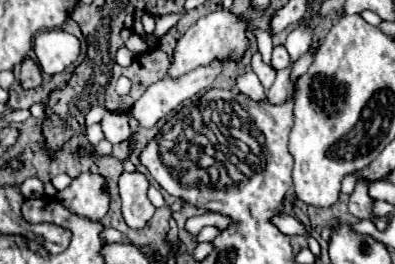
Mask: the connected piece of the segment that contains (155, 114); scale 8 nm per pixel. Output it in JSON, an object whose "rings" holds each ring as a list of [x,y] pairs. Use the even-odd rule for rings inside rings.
{"rings":[[[211,61],[209,65],[197,67],[195,71],[179,79],[161,79],[147,87],[147,91],[131,107],[131,115],[141,123],[141,127],[153,127],[161,117],[173,111],[181,101],[191,99],[199,91],[211,87],[213,79],[221,73],[223,63]]]}

